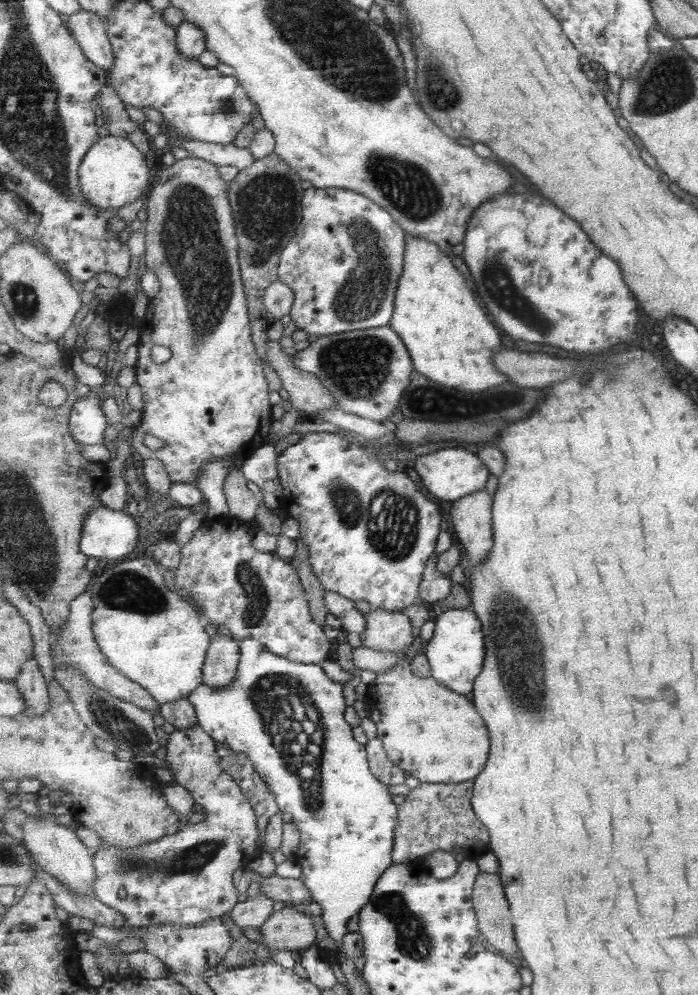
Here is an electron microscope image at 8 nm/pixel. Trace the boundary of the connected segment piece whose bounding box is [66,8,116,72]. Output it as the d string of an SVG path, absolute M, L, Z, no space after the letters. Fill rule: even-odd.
M83 8L66 19L68 28L77 42L80 42L85 56L103 70L112 70L116 56L109 38L106 19Z

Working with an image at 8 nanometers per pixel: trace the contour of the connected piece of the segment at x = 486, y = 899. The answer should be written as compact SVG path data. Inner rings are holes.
M480 870L477 878L472 899L477 916L480 918L480 931L483 934L483 940L490 945L493 951L500 954L513 957L521 956L512 919L512 909L500 873L489 874Z

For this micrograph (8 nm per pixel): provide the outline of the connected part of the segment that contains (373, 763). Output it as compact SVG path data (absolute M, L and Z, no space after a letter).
M373 738L365 745L368 750L368 762L373 775L389 786L405 784L407 772L393 763L387 755L384 742L380 738Z

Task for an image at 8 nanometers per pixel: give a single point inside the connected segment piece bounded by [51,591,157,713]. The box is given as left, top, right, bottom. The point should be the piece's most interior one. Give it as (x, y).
(76, 647)

